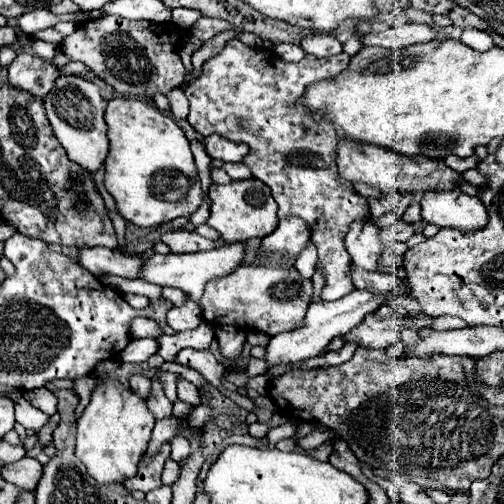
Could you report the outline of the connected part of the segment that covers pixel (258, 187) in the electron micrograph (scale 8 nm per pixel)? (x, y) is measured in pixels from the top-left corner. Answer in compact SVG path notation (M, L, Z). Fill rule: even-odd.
M250 178L250 180L234 180L226 186L212 184L210 186L210 218L208 226L220 232L222 240L232 244L232 242L246 242L250 238L264 238L272 234L278 226L276 218L276 202L270 196L270 188L266 188L264 182Z

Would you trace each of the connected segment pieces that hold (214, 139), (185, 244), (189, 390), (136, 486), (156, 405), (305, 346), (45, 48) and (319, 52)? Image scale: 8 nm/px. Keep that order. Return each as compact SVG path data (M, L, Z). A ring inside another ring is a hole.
M208 136L206 138L206 152L214 160L222 162L242 162L248 154L248 146L232 140L224 140L222 136Z
M172 230L160 236L160 240L172 250L172 252L202 252L202 250L212 250L214 242L200 236L194 230Z
M182 376L178 378L178 398L184 400L184 402L188 402L192 408L200 404L198 388L196 388L192 382L188 382L186 378L182 378Z
M170 440L164 442L162 448L154 456L148 456L148 454L142 456L136 476L132 480L124 480L128 492L134 492L134 490L150 492L154 488L160 488L162 486L160 476L162 476L162 470L168 458L170 458Z
M154 380L154 390L152 396L146 400L150 412L154 414L154 418L168 418L170 416L170 400L164 396L162 384Z
M354 290L348 296L334 300L334 302L312 302L308 308L308 314L306 314L306 324L302 328L298 328L294 332L276 334L270 338L265 356L267 369L279 364L292 364L292 362L300 362L300 360L318 356L334 336L350 332L356 324L360 324L360 320L364 320L364 316L374 314L380 308L380 304L384 304L388 300L390 300L390 296L376 296L366 290Z
M34 40L34 42L32 42L32 50L34 50L34 54L38 54L38 56L40 56L40 58L44 58L44 60L52 60L58 48L56 48L56 46L52 46L52 44L48 44L48 42Z
M314 32L314 34L304 36L302 48L304 48L304 52L308 52L316 58L326 58L326 56L332 56L332 54L340 54L342 42L338 42L338 38L334 34Z

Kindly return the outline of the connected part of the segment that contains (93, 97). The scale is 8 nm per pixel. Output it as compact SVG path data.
M60 76L56 86L44 98L44 108L48 122L54 130L54 136L66 150L68 158L74 164L80 164L88 174L94 174L108 154L108 138L106 138L106 122L104 122L104 100L94 82L80 76Z

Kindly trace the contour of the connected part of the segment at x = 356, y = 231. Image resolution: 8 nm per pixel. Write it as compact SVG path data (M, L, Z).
M374 218L356 220L356 224L352 224L346 236L346 250L352 258L352 264L366 270L376 270L376 262L382 252L382 240Z

